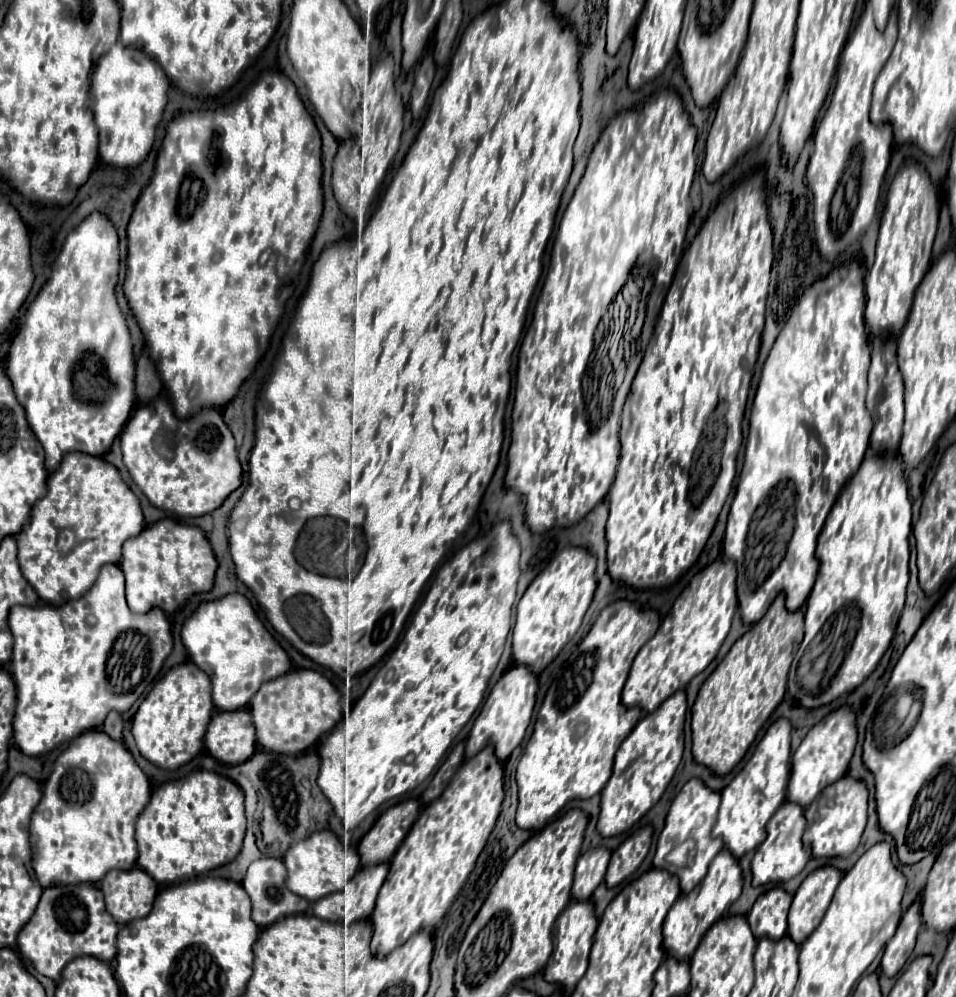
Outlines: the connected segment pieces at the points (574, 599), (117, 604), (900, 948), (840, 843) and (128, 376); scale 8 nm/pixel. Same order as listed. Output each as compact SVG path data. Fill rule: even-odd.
M565 547L531 581L517 603L513 625L513 659L541 673L579 629L595 593L595 555L585 547Z
M115 563L105 565L95 585L77 601L67 601L59 607L49 603L13 607L9 611L9 627L13 633L11 675L15 679L15 687L19 687L19 717L15 711L13 737L15 745L25 755L33 757L101 725L107 713L113 709L125 713L133 701L149 689L165 657L173 649L171 627L161 609L153 607L149 613L145 613L145 621L135 621L135 617L129 613L125 603L123 571Z
M917 897L911 903L911 907L903 913L897 933L885 947L885 953L881 959L881 971L887 977L895 977L903 969L905 961L909 959L915 947L915 937L917 937L919 927L921 927L921 897Z
M845 775L823 789L819 799L805 811L807 829L803 839L811 845L813 857L847 857L857 849L867 823L867 797L865 783L851 775ZM829 799L833 799L833 803L829 803Z
M93 211L91 215L87 215L65 239L59 255L55 257L53 265L51 265L51 277L47 279L47 283L41 287L41 291L37 293L35 301L29 305L29 309L25 311L25 317L23 317L23 327L19 329L19 333L13 337L13 343L11 343L11 349L9 349L9 355L7 355L7 375L13 383L13 389L15 389L15 395L19 399L19 403L25 407L25 415L27 415L27 421L29 421L29 427L33 429L33 433L37 435L39 443L43 445L45 449L45 467L47 471L55 471L63 459L65 453L71 453L71 451L81 451L81 453L89 453L89 455L105 455L109 449L111 449L111 443L115 441L115 437L119 435L121 427L127 423L133 407L135 407L135 355L133 355L133 339L131 339L131 331L127 327L127 321L125 321L125 315L117 303L117 295L115 295L115 289L117 289L117 281L119 281L119 237L117 237L117 231L113 227L113 223L109 221L107 215L99 213L99 211Z

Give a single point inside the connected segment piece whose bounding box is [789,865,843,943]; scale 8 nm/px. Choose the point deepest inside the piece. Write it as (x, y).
(813, 897)

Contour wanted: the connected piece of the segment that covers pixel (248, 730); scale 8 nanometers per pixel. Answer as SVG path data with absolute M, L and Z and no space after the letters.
M237 709L233 713L217 711L211 717L211 723L205 733L205 747L215 759L229 763L229 765L237 765L241 761L247 761L255 753L255 725L253 725L251 713L247 709Z

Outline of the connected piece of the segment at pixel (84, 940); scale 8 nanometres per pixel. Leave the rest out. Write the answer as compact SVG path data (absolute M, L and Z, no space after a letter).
M53 885L53 889L43 889L41 901L39 901L33 917L25 923L25 927L21 929L21 933L17 937L17 947L25 959L33 961L35 969L41 975L47 975L53 981L59 981L61 971L75 957L93 955L103 961L111 961L117 953L117 947L115 947L117 931L119 931L119 925L117 925L117 921L113 921L113 915L105 909L103 893L99 887L95 887L95 885Z

